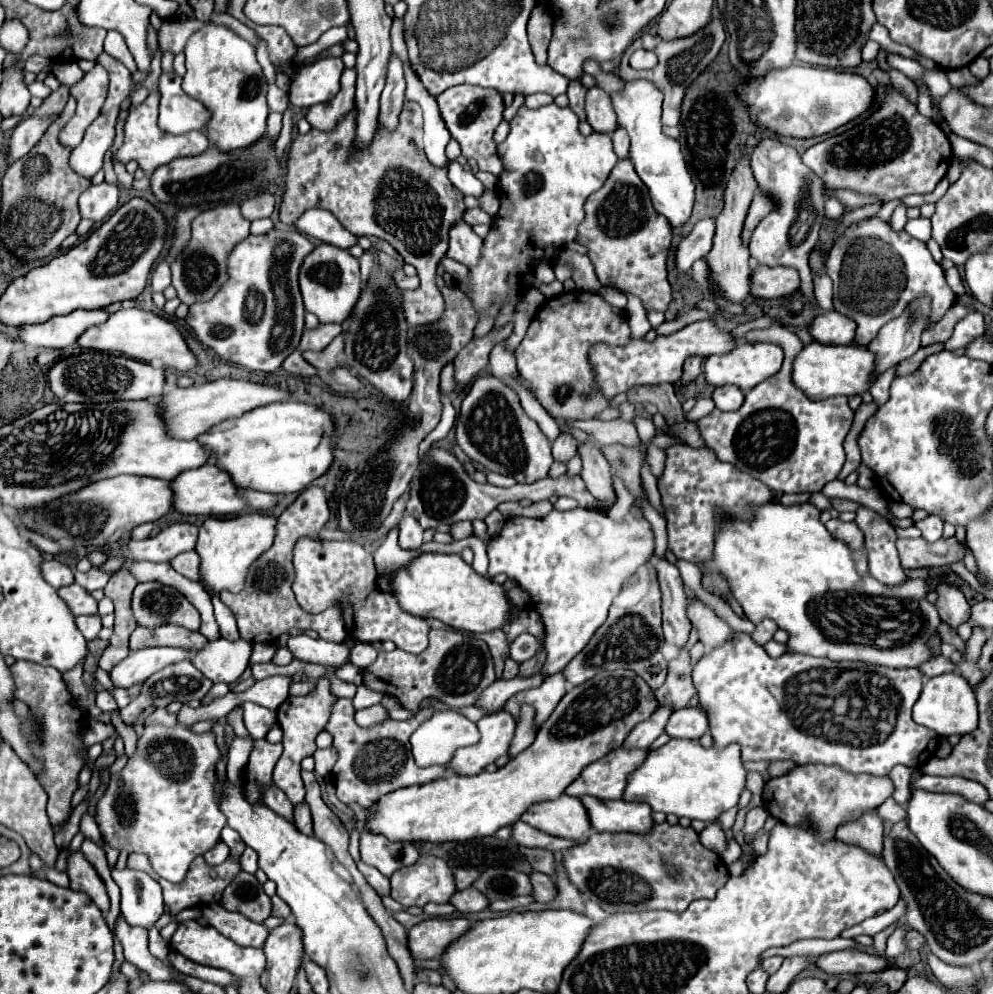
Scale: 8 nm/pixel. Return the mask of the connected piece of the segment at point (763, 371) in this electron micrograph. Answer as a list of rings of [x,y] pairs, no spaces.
[[[743,343],[727,355],[707,357],[703,369],[705,369],[707,383],[711,383],[713,387],[737,385],[741,391],[749,391],[755,385],[759,385],[761,381],[769,379],[773,373],[777,373],[781,369],[781,363],[783,363],[783,351],[779,349],[779,345],[773,345],[773,343]]]

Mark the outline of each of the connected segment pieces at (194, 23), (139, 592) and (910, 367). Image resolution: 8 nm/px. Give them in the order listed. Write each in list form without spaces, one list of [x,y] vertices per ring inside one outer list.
[[[165,19],[161,31],[159,31],[159,45],[165,51],[171,51],[173,55],[181,53],[189,33],[201,29],[203,23],[197,19]]]
[[[139,583],[133,591],[133,617],[139,627],[157,629],[165,623],[197,631],[201,621],[197,609],[173,587]]]
[[[935,343],[935,345],[929,345],[929,347],[921,347],[913,357],[909,357],[909,359],[905,359],[905,361],[899,363],[897,375],[909,375],[909,373],[913,373],[929,355],[939,353],[939,351],[943,351],[943,349],[945,349],[943,343]]]

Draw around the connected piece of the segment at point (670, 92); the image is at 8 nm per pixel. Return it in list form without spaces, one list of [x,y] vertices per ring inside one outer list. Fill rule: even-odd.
[[[711,19],[711,23],[707,27],[703,27],[699,33],[685,37],[685,39],[675,39],[675,41],[663,41],[659,37],[653,37],[649,33],[643,33],[641,37],[637,37],[631,47],[623,53],[621,63],[619,63],[619,77],[625,81],[635,81],[635,79],[647,79],[651,81],[661,93],[663,93],[663,125],[677,125],[681,119],[681,101],[685,97],[687,87],[711,65],[711,61],[717,57],[717,53],[721,51],[721,45],[725,41],[725,29],[721,25],[719,19]],[[637,49],[649,49],[655,51],[659,57],[659,63],[655,69],[651,71],[635,71],[629,65],[629,55]]]

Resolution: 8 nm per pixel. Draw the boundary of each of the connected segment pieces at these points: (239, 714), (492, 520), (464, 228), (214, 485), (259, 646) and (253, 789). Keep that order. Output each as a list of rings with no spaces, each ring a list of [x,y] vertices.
[[[233,709],[233,711],[227,715],[227,721],[233,725],[233,729],[235,729],[235,733],[237,733],[239,737],[249,737],[249,733],[247,733],[247,729],[245,729],[245,725],[243,725],[243,709]]]
[[[497,509],[491,511],[491,513],[487,515],[487,537],[489,537],[489,539],[497,537],[499,531],[503,529],[503,525],[505,525],[505,517],[503,517]]]
[[[459,221],[451,227],[449,231],[449,249],[447,249],[447,257],[471,267],[477,265],[477,259],[481,257],[481,245],[483,239],[479,235],[475,235],[475,231],[465,223]]]
[[[213,463],[181,473],[173,481],[173,489],[175,489],[175,501],[177,501],[175,509],[185,513],[185,515],[217,515],[217,517],[227,517],[227,515],[237,515],[237,513],[247,509],[245,501],[239,497],[239,487],[233,483],[229,473],[219,469]]]
[[[254,643],[250,663],[266,663],[270,662],[274,657],[278,646],[275,643]]]
[[[265,739],[255,741],[255,749],[249,757],[249,763],[245,767],[245,771],[249,773],[249,779],[245,779],[245,787],[247,787],[247,797],[249,801],[261,801],[261,793],[259,793],[259,785],[267,785],[271,779],[271,773],[279,761],[283,753],[283,745],[281,743],[269,743]]]

